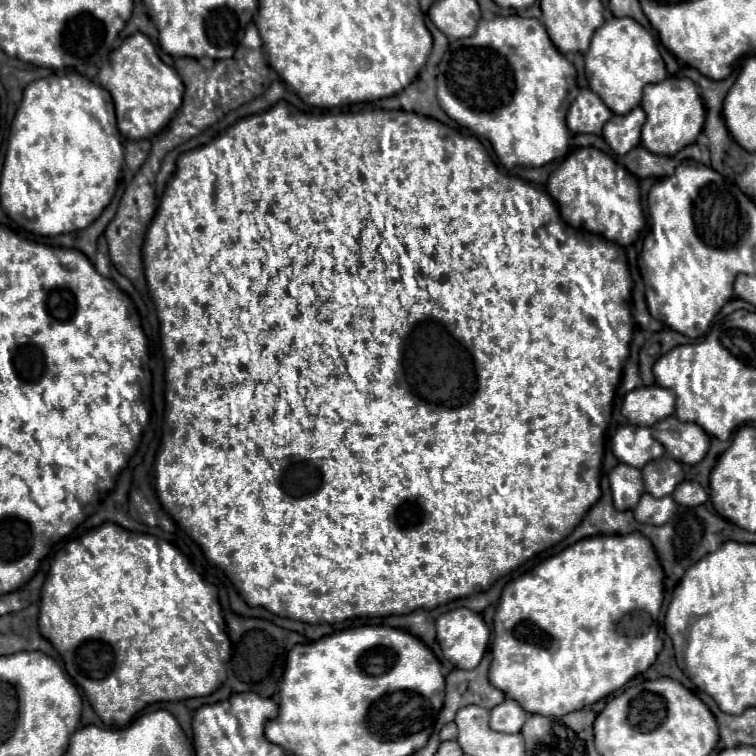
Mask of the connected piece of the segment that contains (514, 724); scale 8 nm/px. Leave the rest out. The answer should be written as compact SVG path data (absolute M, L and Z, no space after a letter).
M505 699L503 703L499 703L497 707L491 709L491 721L489 725L493 727L493 731L501 731L501 733L519 733L523 723L527 719L525 709L515 701L515 699Z

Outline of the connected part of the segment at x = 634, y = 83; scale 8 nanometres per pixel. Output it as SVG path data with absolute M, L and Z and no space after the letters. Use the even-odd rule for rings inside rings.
M613 17L605 21L595 31L591 47L584 54L584 58L589 87L617 115L625 115L641 103L645 85L661 83L661 79L667 77L667 69L659 55L653 35L629 17Z

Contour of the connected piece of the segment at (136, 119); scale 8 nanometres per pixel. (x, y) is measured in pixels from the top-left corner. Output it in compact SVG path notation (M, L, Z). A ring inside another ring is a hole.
M143 33L129 35L121 43L121 47L109 53L107 61L99 69L97 81L113 97L119 131L133 141L153 137L159 129L163 129L171 121L175 111L181 107L183 99L181 77L177 75L175 69L167 67L159 59L153 43Z

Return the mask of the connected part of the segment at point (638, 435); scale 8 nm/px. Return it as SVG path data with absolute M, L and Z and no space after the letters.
M623 425L613 435L613 455L631 467L641 469L647 461L657 459L663 453L665 449L653 439L649 427Z

